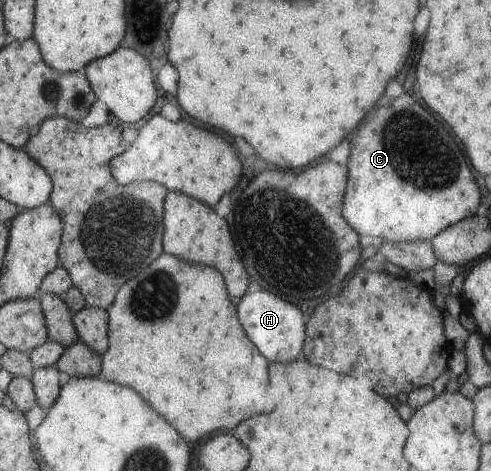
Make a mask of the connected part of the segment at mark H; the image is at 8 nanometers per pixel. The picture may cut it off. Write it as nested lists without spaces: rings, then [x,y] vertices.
[[[265,290],[259,292],[247,292],[239,304],[237,304],[237,316],[239,322],[249,336],[249,340],[255,344],[255,348],[270,362],[289,363],[302,358],[304,342],[305,322],[299,308],[293,304],[281,300],[279,296],[273,296]]]

